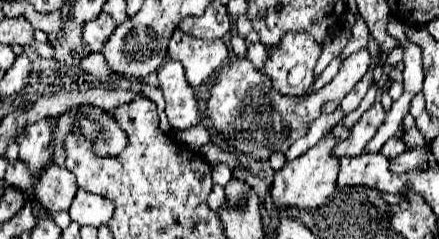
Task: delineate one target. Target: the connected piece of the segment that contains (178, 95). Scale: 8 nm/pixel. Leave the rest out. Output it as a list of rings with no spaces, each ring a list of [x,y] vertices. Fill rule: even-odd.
[[[167,60],[157,70],[157,76],[165,94],[165,114],[173,130],[185,130],[203,124],[199,102],[183,76],[183,66],[175,60]]]

